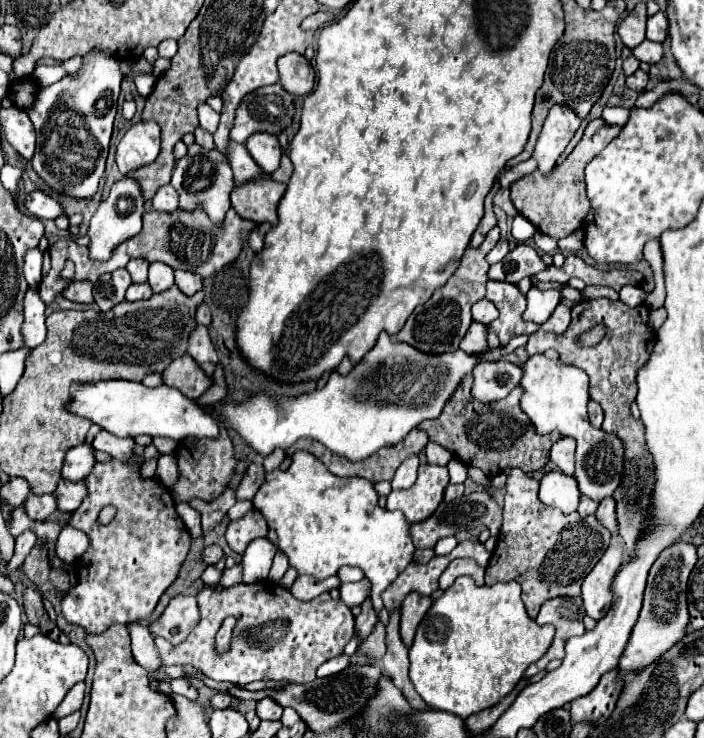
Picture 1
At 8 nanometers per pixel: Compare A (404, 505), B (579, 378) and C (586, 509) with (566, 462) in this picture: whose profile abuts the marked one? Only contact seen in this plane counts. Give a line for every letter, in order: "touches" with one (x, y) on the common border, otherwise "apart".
A: apart
B: touches (575, 451)
C: apart

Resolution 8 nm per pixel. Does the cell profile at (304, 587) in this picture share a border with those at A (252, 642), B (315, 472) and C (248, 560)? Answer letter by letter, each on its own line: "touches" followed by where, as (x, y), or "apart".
A: touches (305, 600)
B: touches (315, 577)
C: apart

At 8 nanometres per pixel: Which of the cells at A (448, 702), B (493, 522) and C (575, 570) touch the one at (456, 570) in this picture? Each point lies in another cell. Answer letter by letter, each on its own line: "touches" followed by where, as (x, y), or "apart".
A: touches (467, 576)
B: apart
C: touches (484, 575)

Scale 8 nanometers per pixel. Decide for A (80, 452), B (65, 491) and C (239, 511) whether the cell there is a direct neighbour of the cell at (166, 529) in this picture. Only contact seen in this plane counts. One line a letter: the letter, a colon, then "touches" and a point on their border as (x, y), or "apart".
A: touches (91, 469)
B: touches (83, 497)
C: apart

